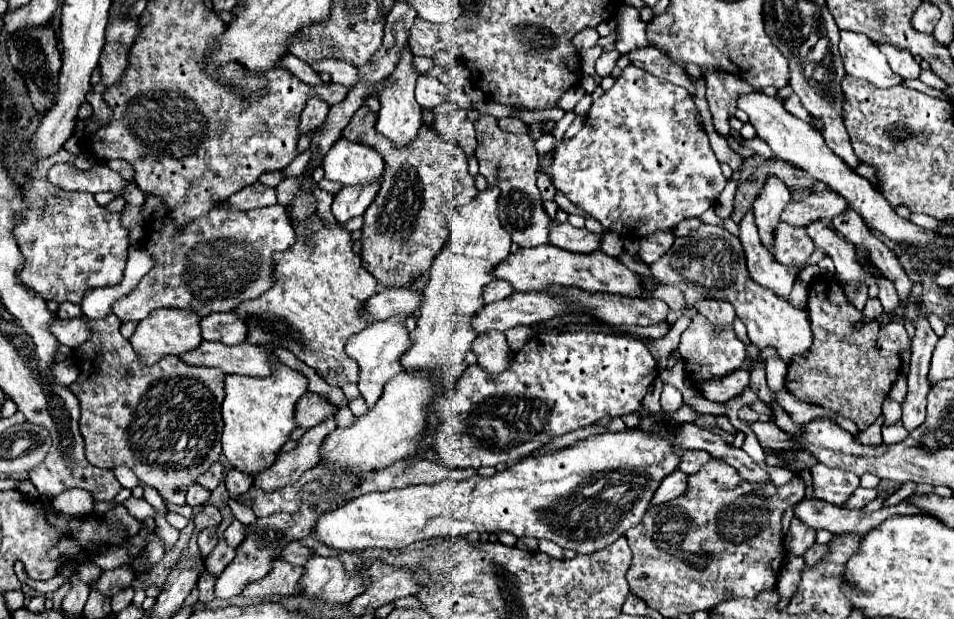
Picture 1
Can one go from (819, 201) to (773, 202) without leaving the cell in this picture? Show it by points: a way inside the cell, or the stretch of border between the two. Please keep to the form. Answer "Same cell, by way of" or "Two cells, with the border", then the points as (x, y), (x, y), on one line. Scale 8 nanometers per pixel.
Two cells, with the border (780, 223), (780, 215), (781, 212), (783, 212), (784, 205), (787, 205), (789, 203), (789, 200), (791, 200), (792, 198)

